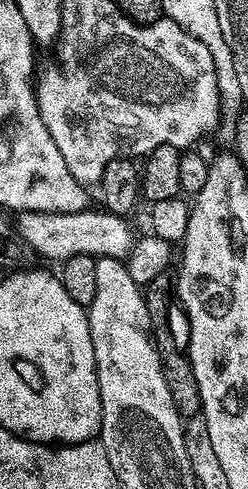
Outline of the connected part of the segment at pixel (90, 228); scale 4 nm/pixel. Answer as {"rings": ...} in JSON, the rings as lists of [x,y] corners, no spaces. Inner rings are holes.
{"rings":[[[106,210],[85,212],[21,212],[17,216],[20,236],[30,246],[32,253],[47,260],[62,262],[74,256],[112,256],[126,261],[135,245],[137,232],[127,225],[126,219]]]}

